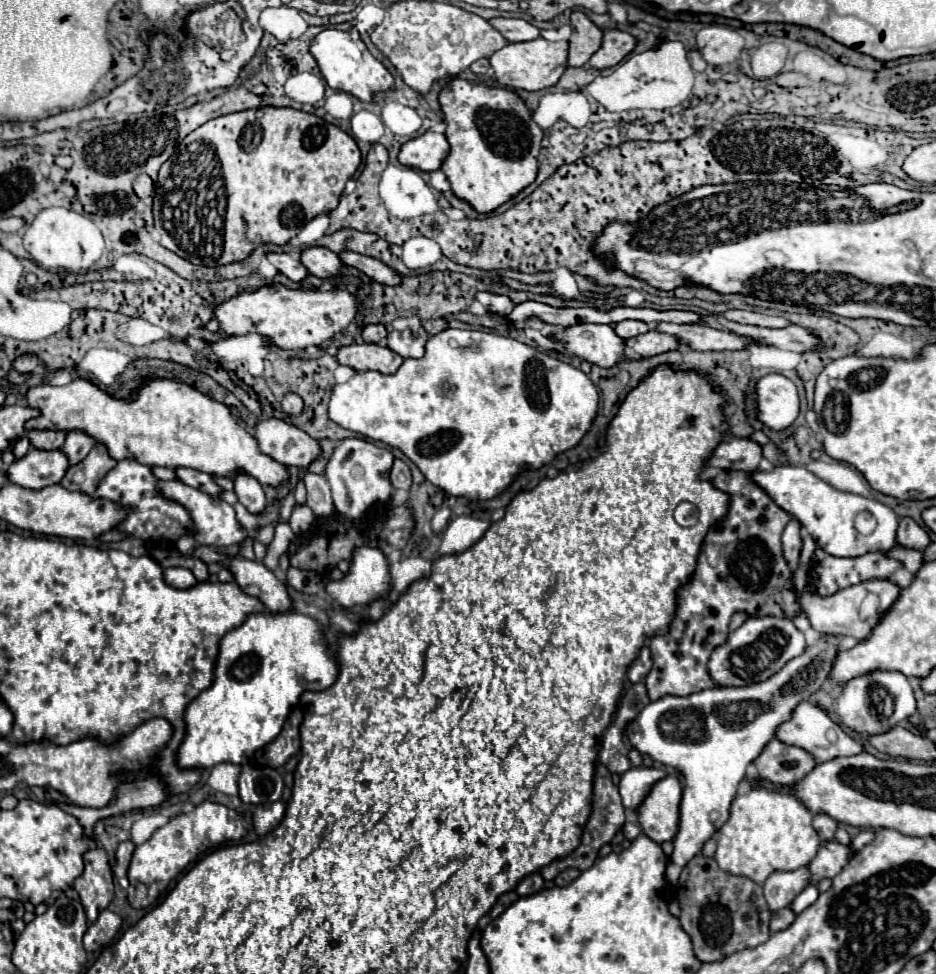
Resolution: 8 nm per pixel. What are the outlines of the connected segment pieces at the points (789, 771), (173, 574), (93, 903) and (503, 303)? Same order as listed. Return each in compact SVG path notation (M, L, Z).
M772 739L754 759L758 775L774 785L792 785L810 773L814 765L816 761L804 749L782 745L778 739Z
M168 567L164 569L164 577L168 585L174 585L176 589L190 589L190 585L196 585L196 577L190 569L184 567Z
M102 847L84 853L84 873L74 881L74 889L80 895L88 921L96 921L98 913L106 909L114 897L114 877Z
M488 291L478 293L476 299L488 309L488 313L506 315L506 313L512 311L512 307L514 307L514 303L512 303L510 297L506 297L506 295L496 295L496 293L488 293Z

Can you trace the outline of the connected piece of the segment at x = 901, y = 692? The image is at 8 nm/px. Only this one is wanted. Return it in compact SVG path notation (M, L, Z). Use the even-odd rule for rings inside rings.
M872 671L848 681L838 697L836 709L840 723L850 727L862 737L872 737L890 731L900 721L916 713L916 699L910 687L910 681L898 671Z

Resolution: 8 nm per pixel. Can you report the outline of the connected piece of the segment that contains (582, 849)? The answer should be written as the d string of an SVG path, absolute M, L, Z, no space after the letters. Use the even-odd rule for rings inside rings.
M598 763L596 765L596 775L594 775L594 801L592 801L592 813L590 813L590 819L584 827L584 833L582 833L582 839L580 839L580 845L560 861L562 867L576 867L580 871L584 869L590 869L590 865L594 865L596 857L598 857L598 851L602 845L610 843L612 837L622 829L624 825L624 805L620 801L620 795L618 795L618 787L612 783L612 777L610 777L610 771Z

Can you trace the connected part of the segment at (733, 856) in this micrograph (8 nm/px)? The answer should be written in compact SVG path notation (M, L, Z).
M746 780L739 785L736 797L730 805L730 817L718 829L716 837L718 837L718 849L714 859L718 861L718 865L728 873L752 877L752 881L758 883L764 883L772 871L794 871L798 867L808 865L820 847L818 833L812 827L812 813L796 797L780 791L770 791L764 787L752 789Z

